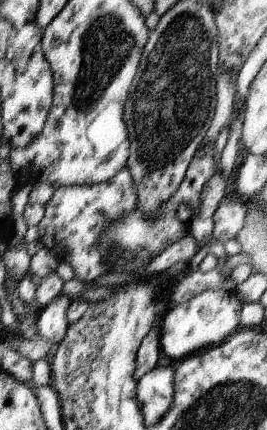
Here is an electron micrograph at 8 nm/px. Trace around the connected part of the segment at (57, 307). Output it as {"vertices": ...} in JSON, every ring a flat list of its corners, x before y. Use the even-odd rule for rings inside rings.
{"vertices":[[62,294,52,304,42,308,38,315,39,337,52,340,56,350,61,346,72,324,69,318,72,304,73,299]]}

